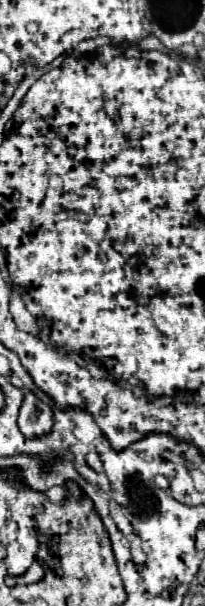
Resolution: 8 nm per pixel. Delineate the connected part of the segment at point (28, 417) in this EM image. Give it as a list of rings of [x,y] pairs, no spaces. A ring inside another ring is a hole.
[[[26,393],[24,403],[20,407],[20,417],[18,417],[18,427],[24,437],[34,439],[50,433],[54,425],[52,419],[52,409],[42,403],[34,393]]]

